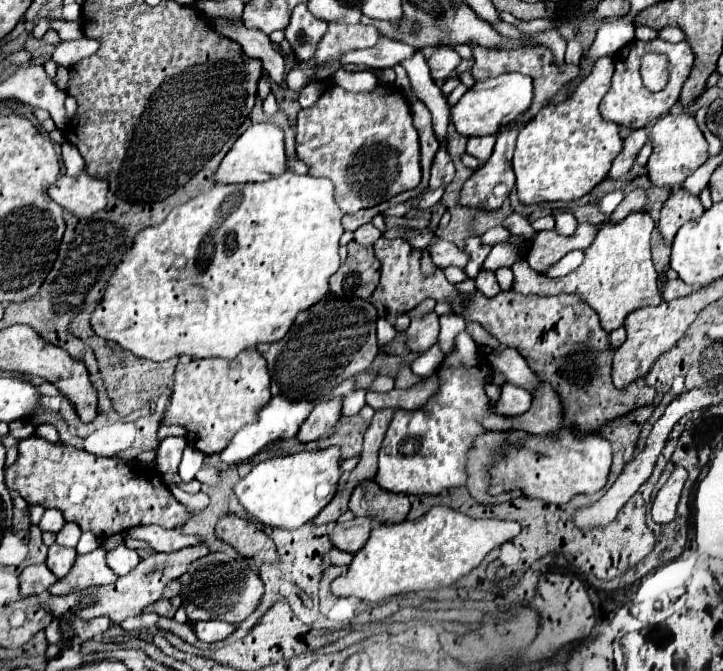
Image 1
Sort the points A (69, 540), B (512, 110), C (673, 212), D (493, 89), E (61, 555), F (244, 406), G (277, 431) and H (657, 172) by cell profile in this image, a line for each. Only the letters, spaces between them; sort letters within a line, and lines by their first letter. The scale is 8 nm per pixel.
A
B D
C
E
F
G
H

